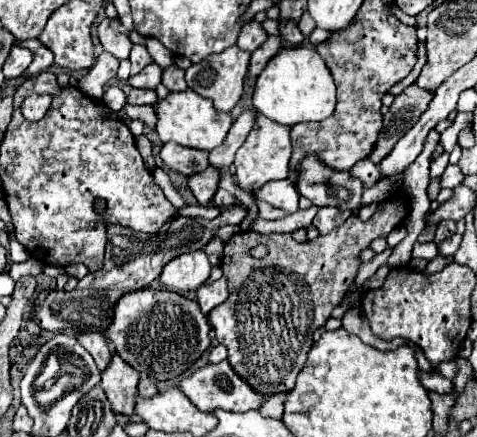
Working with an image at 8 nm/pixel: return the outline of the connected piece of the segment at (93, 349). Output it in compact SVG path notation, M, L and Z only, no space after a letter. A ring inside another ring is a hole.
M82 332L82 334L76 336L76 340L92 354L92 358L96 360L96 366L100 370L104 370L108 366L108 362L110 362L110 348L108 348L108 342L106 342L106 338L102 334L96 334L96 332L86 334L86 332Z

